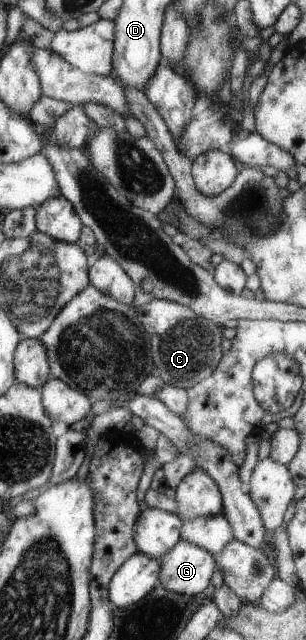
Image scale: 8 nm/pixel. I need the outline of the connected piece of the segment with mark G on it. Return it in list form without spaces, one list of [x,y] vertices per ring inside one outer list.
[[[180,539],[159,560],[159,580],[168,591],[196,595],[210,585],[214,572],[213,553]]]

